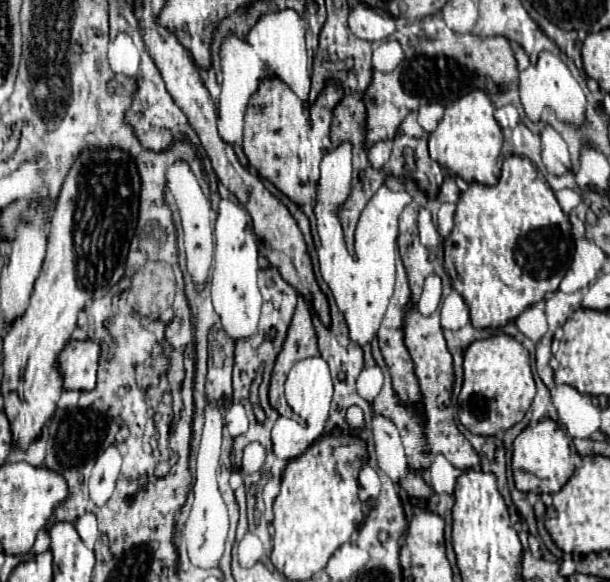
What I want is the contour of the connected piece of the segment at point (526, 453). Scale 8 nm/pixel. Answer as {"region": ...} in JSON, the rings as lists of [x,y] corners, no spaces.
{"region":[[[542,420],[536,426],[524,428],[514,440],[514,454],[512,454],[512,474],[516,488],[520,492],[534,492],[534,494],[554,494],[558,492],[576,468],[576,450],[572,438],[554,422]]]}

